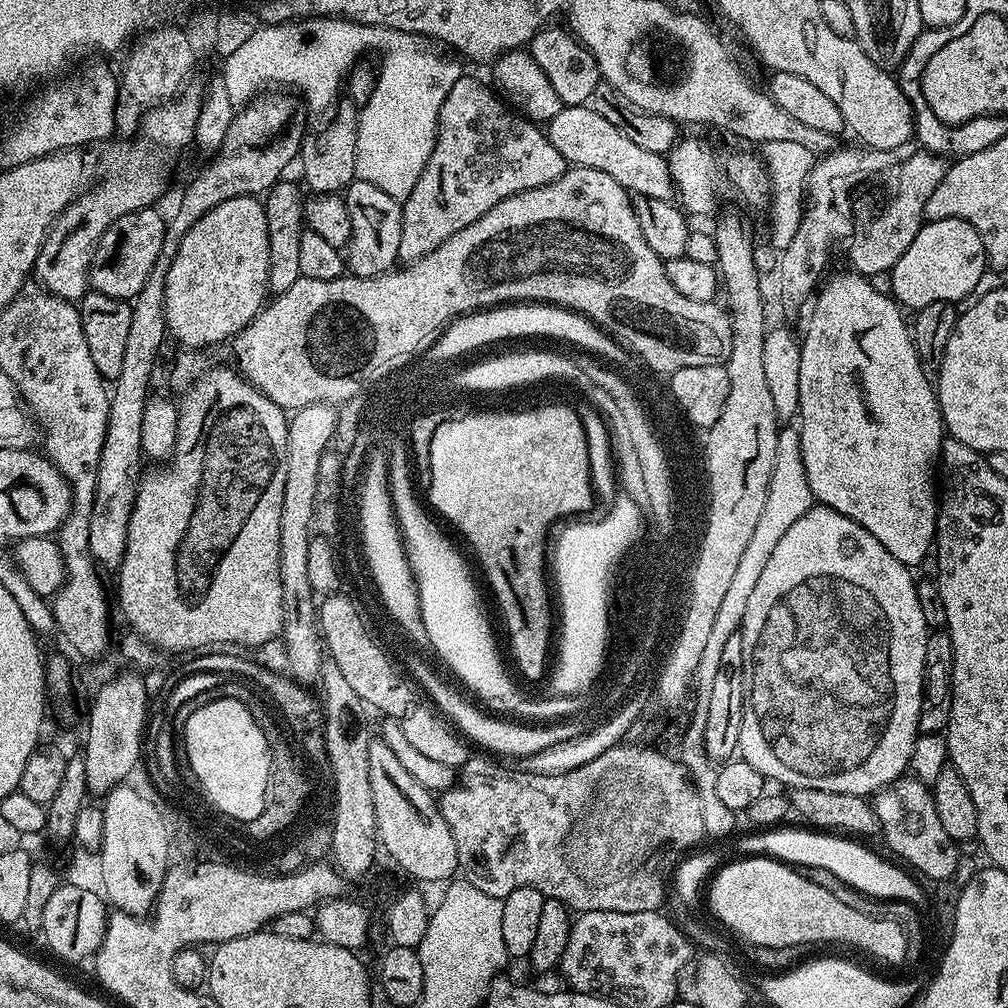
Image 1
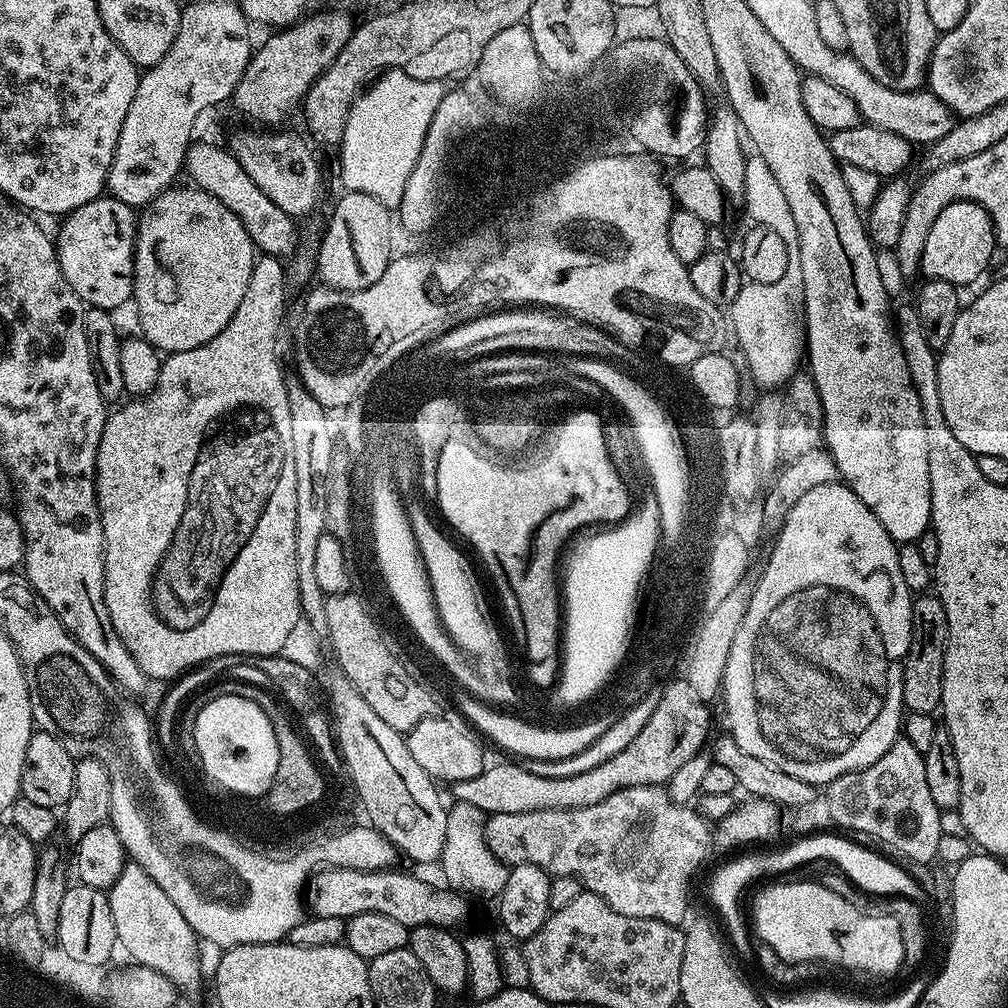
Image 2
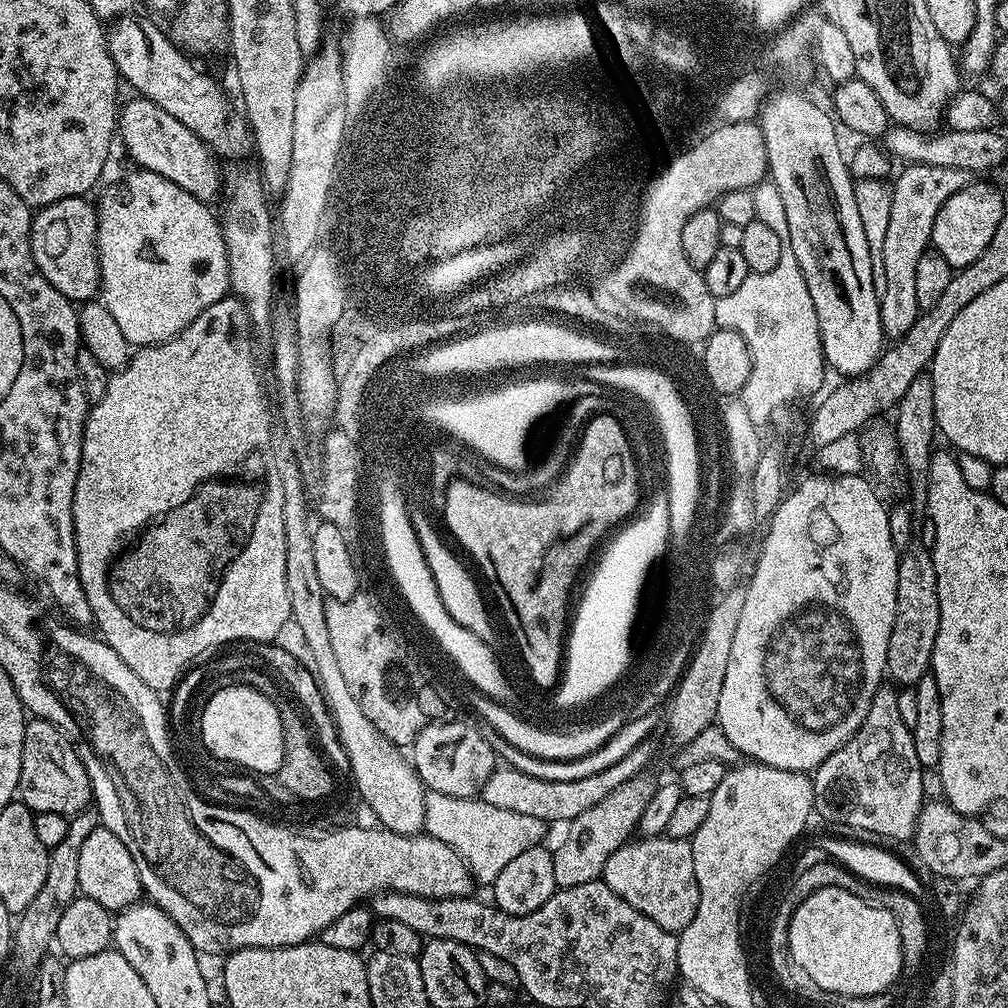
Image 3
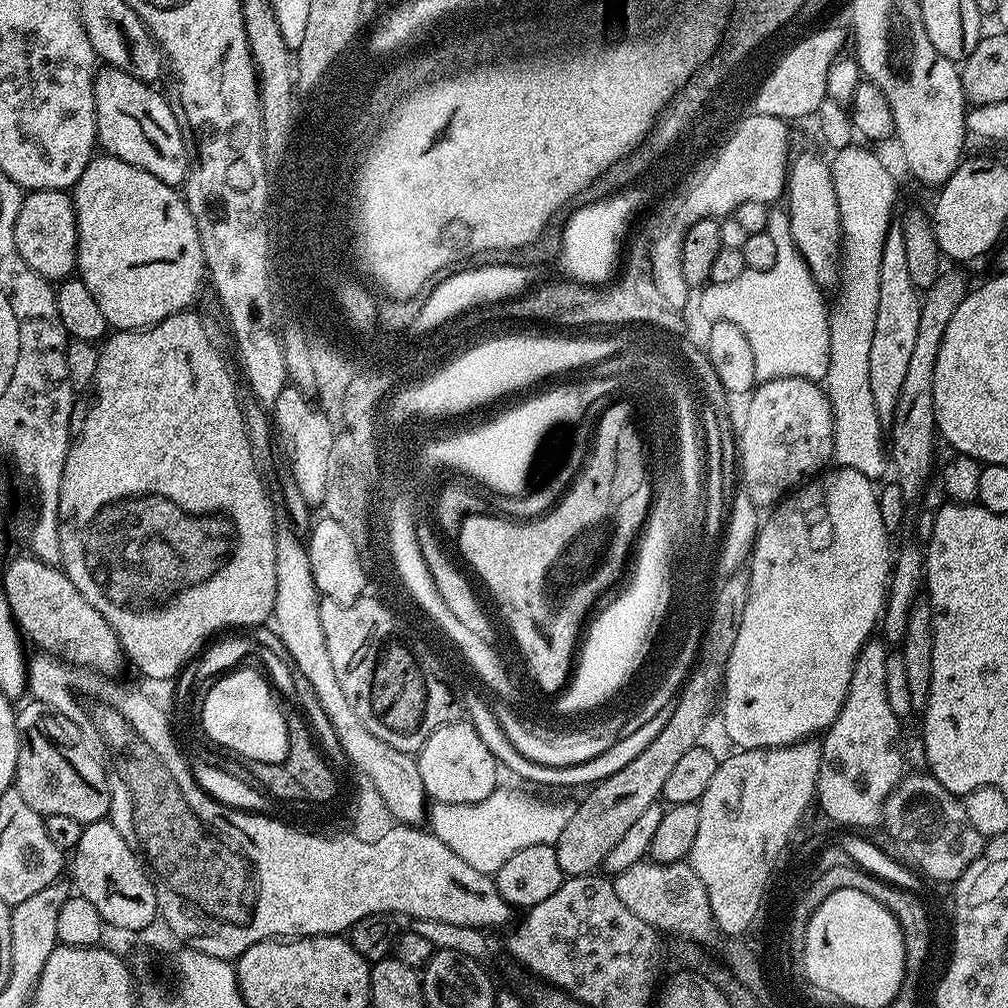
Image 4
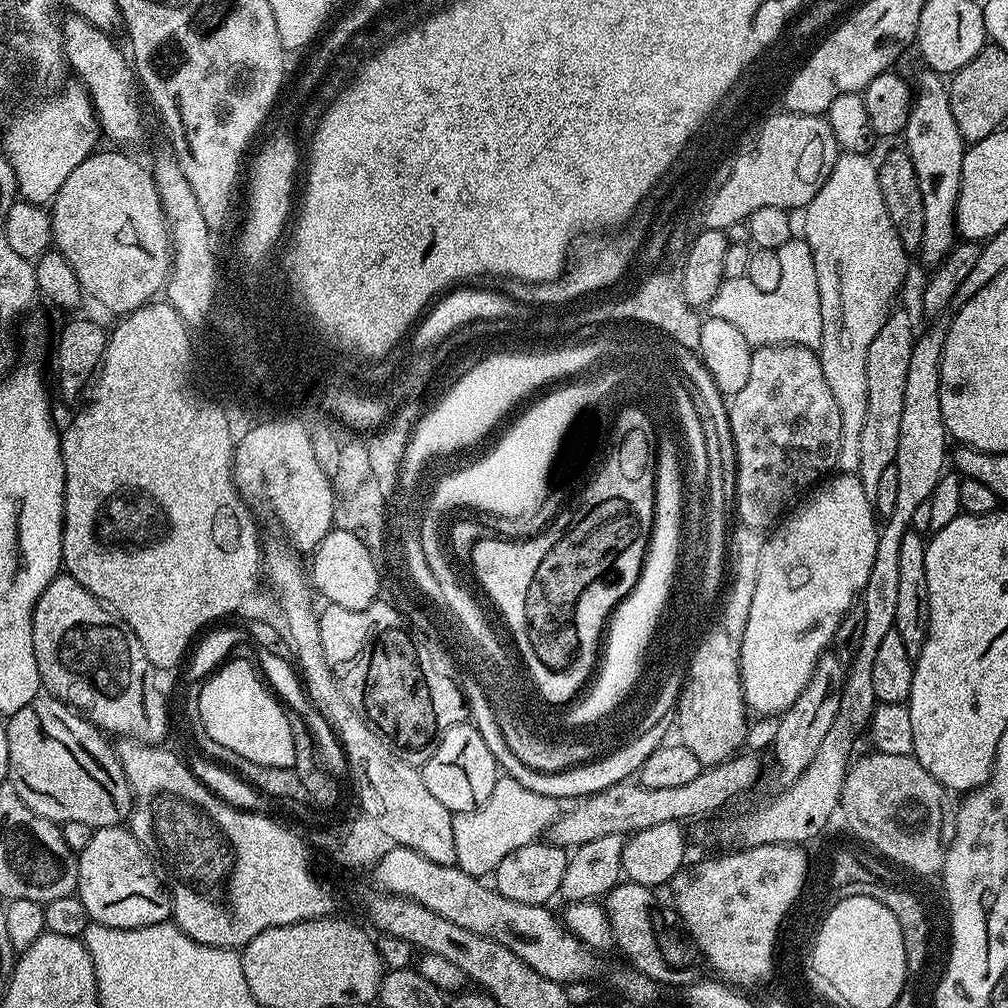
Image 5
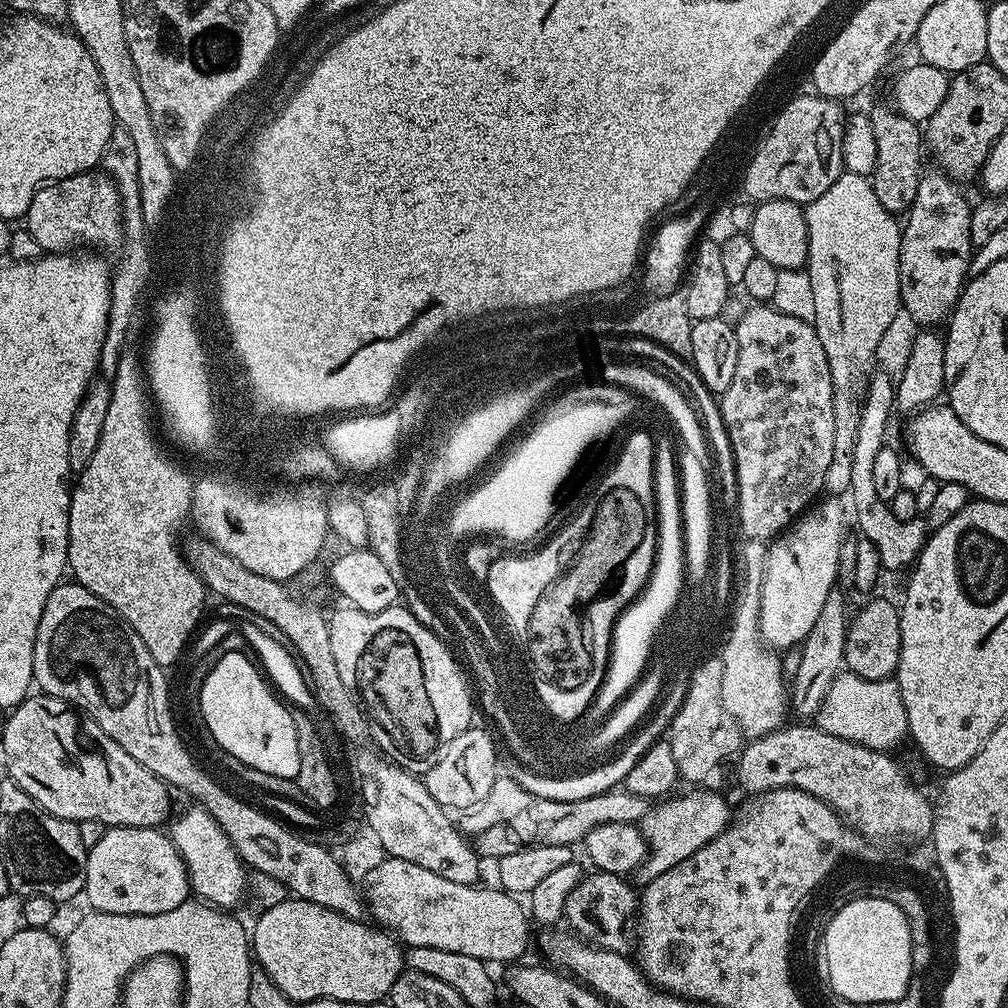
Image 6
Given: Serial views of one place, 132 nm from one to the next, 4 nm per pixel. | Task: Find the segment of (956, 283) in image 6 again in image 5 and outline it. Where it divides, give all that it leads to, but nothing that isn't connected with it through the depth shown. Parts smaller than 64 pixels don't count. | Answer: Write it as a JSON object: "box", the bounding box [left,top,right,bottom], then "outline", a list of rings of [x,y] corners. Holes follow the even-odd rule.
{"box":[902,70,966,266],"outline":[[[924,70],[914,80],[914,96],[902,140],[908,143],[906,151],[914,162],[914,174],[918,174],[918,187],[922,189],[922,207],[926,217],[926,230],[922,230],[918,256],[929,266],[936,266],[948,257],[949,250],[958,240],[956,207],[966,141],[958,130],[958,122],[954,122],[945,81],[937,73]]]}

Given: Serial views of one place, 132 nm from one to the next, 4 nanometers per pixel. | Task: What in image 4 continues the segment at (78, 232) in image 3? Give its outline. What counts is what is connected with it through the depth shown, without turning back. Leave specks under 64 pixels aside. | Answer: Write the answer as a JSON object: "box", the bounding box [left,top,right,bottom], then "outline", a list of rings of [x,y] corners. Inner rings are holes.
{"box":[14,190,76,282],"outline":[[[64,190],[29,191],[20,201],[18,218],[14,222],[14,246],[18,246],[18,254],[22,254],[22,262],[30,266],[39,276],[49,282],[67,280],[76,272],[76,207],[72,205],[71,195]]]}

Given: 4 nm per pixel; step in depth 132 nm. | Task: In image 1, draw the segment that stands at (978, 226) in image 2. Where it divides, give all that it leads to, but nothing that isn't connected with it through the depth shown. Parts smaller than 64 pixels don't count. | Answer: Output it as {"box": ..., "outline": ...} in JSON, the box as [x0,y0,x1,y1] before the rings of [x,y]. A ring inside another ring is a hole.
{"box":[892,218,987,310],"outline":[[[958,218],[930,220],[918,230],[918,238],[910,242],[906,254],[893,266],[892,296],[897,304],[911,310],[930,306],[930,302],[959,302],[974,290],[987,268],[984,239],[973,224]]]}

